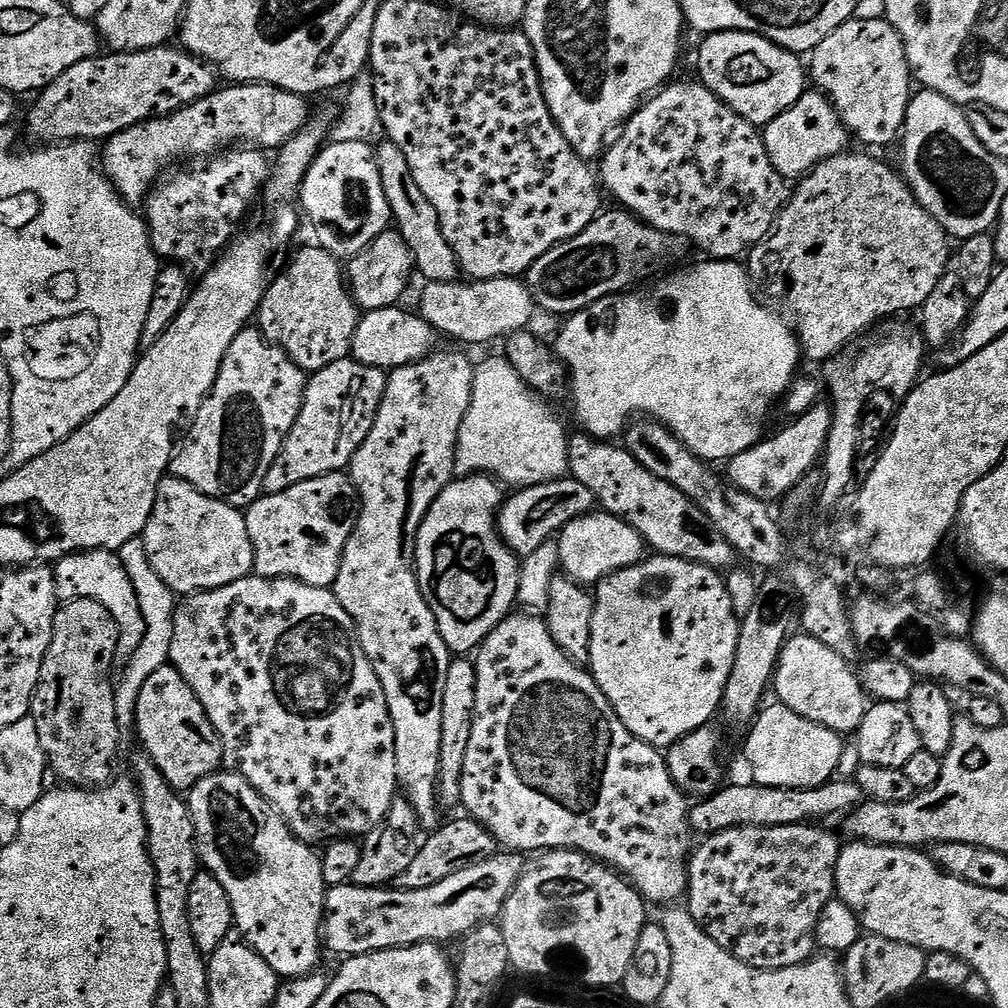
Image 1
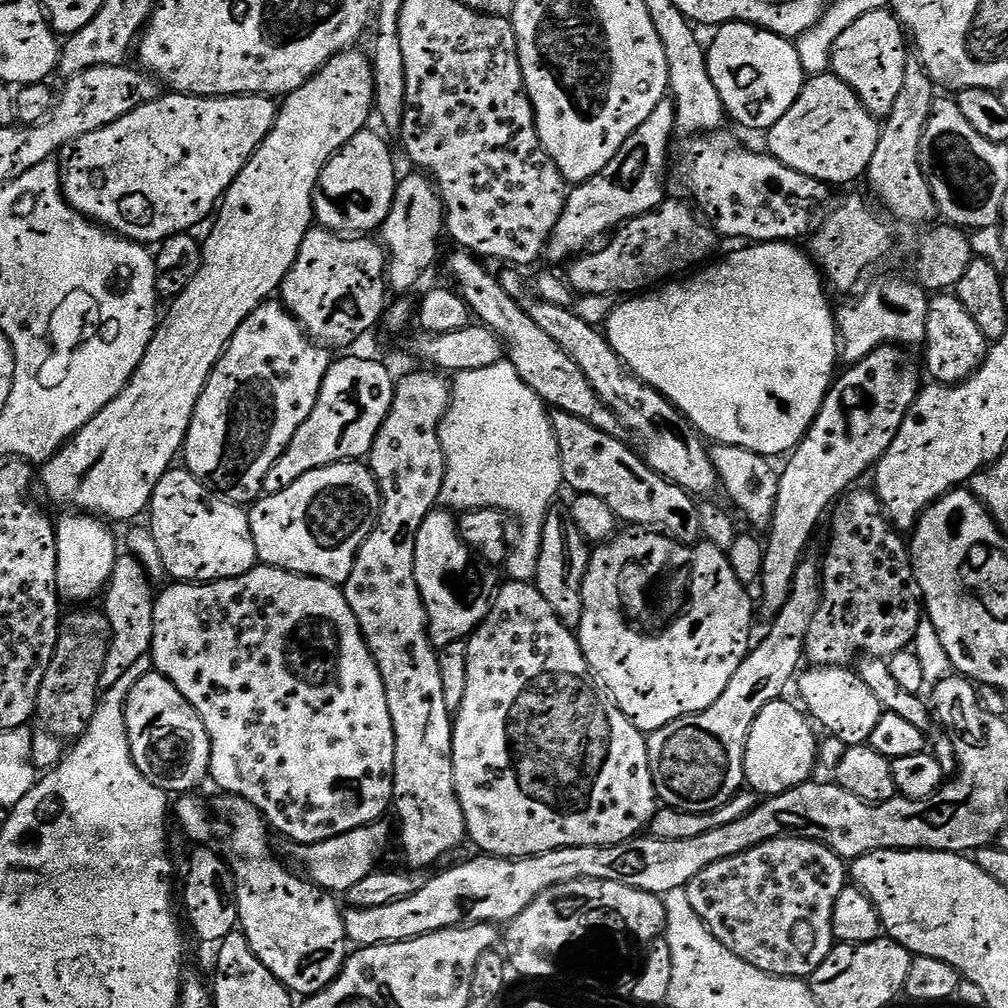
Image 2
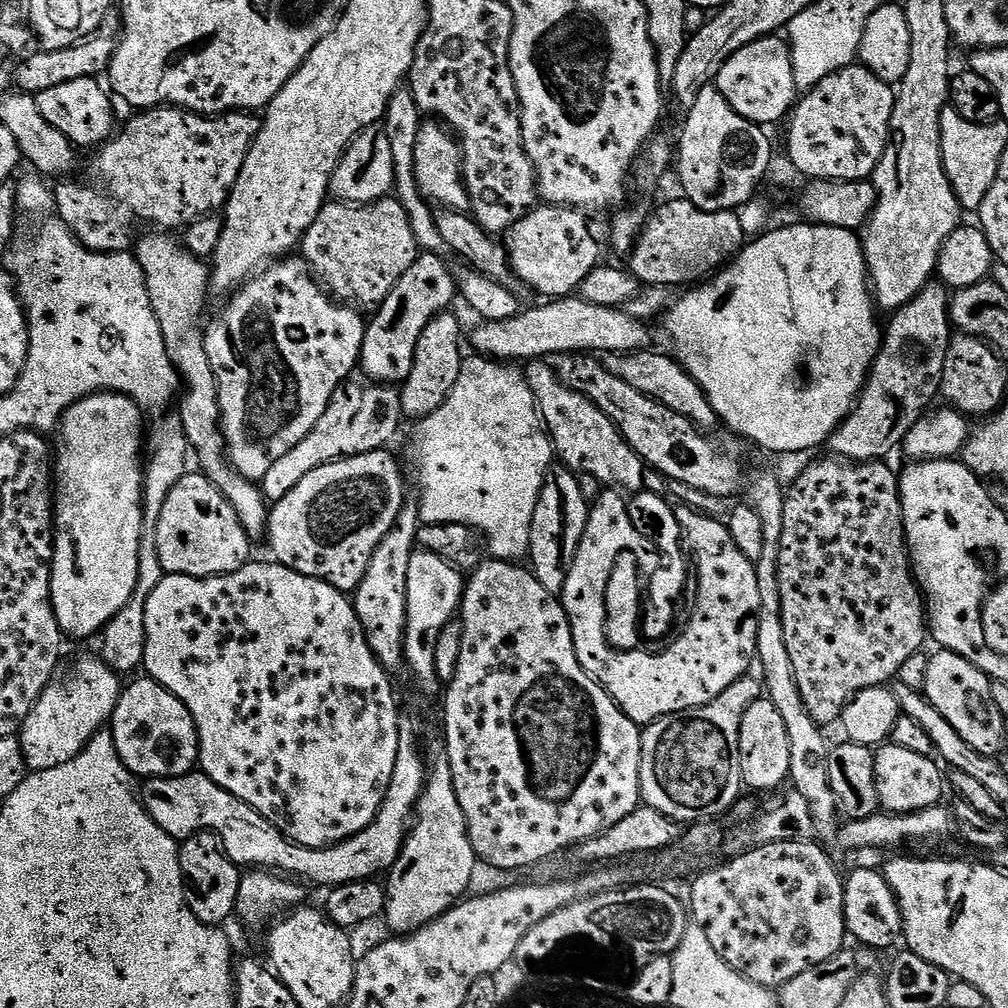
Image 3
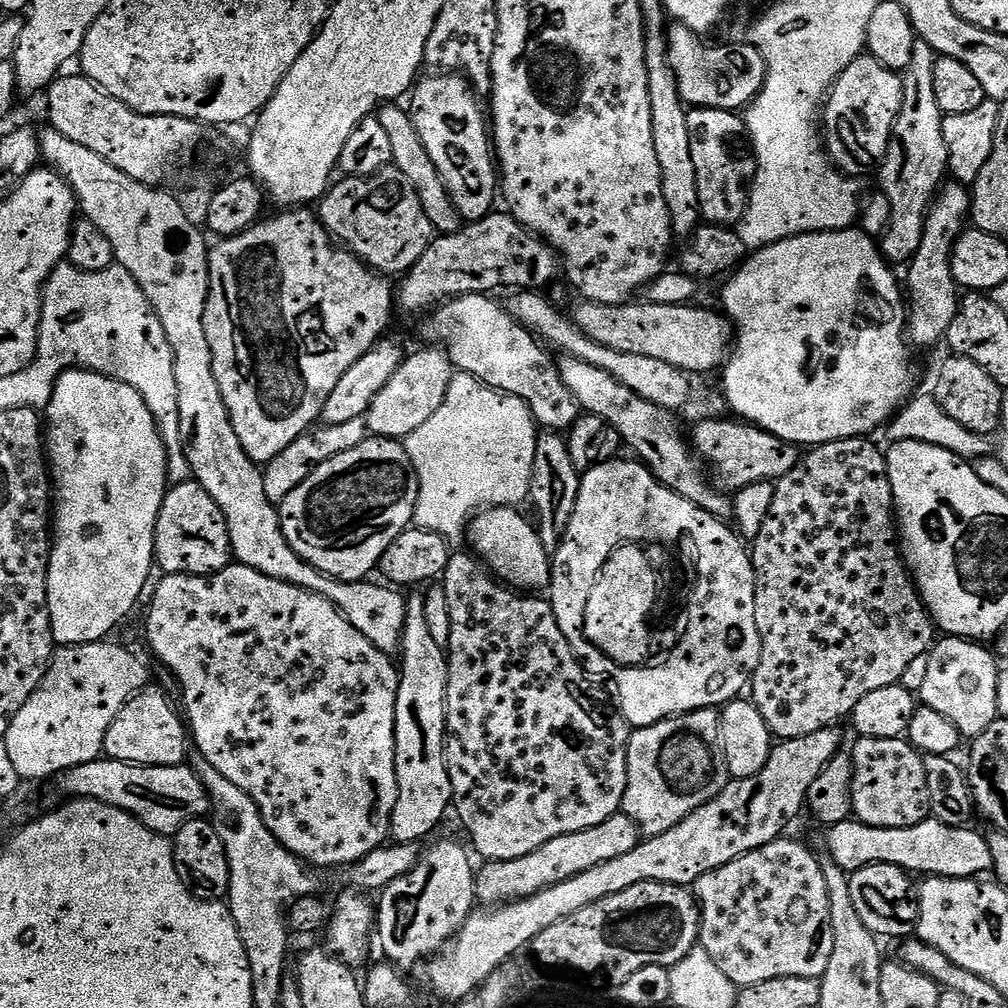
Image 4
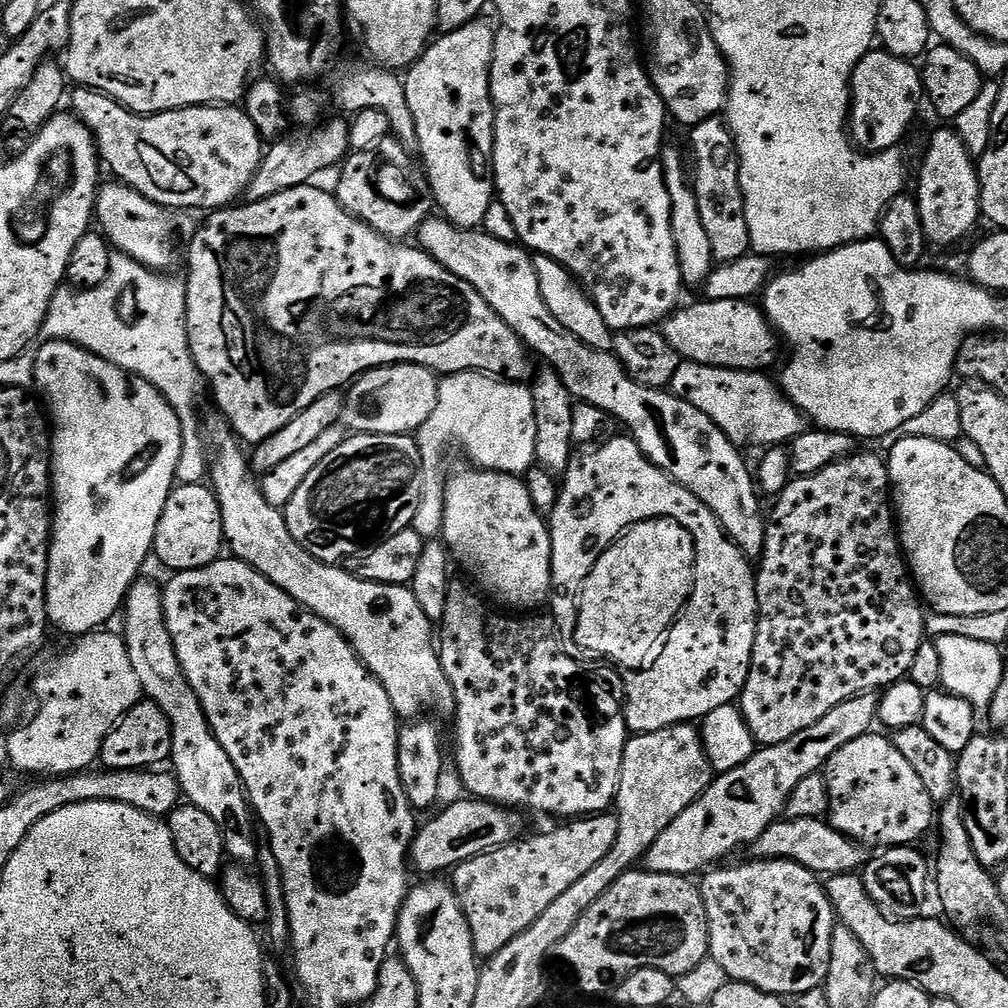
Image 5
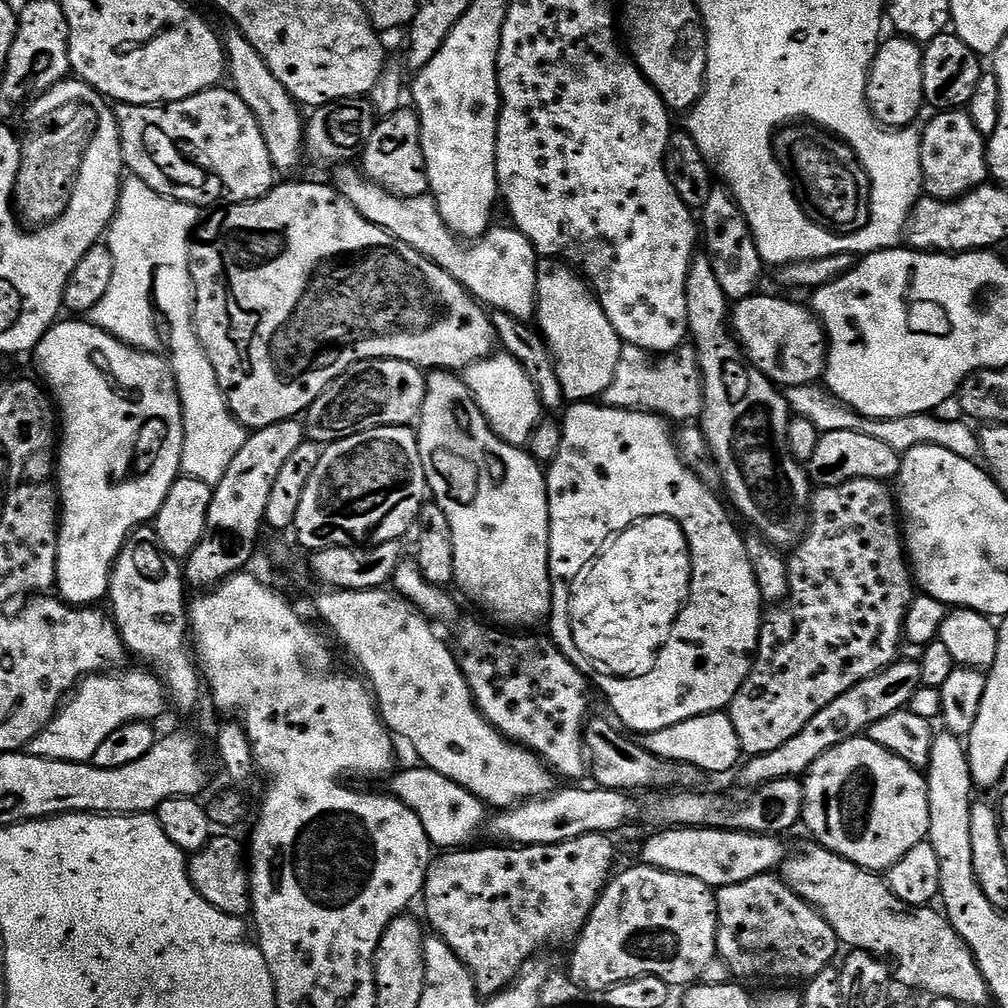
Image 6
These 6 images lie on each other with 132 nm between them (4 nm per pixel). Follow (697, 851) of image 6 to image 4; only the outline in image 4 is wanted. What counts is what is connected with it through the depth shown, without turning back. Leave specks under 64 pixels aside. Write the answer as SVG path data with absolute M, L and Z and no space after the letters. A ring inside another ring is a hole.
M849 818L831 825L824 836L824 848L827 859L832 860L846 873L854 873L871 864L889 864L898 866L909 874L924 872L925 877L945 876L947 880L970 880L980 878L992 872L992 855L988 845L988 837L982 831L975 832L975 827L955 828L946 826L942 821L929 818L918 822L909 828L875 828L869 824L862 824L855 818Z

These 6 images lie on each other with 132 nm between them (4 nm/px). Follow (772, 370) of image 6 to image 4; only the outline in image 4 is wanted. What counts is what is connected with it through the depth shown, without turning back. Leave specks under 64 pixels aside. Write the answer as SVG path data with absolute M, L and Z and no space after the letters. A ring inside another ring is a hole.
M580 302L574 315L576 327L596 344L610 346L626 354L642 354L670 362L683 372L712 372L723 369L734 344L734 328L727 315L696 306L658 305L649 302L622 304L594 304Z

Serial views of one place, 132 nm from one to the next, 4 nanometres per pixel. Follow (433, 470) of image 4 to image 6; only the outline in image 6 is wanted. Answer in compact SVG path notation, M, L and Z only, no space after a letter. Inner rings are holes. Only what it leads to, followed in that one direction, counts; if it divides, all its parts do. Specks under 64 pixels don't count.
M507 354L487 356L485 360L474 362L463 369L462 379L494 434L498 434L498 438L508 444L527 445L527 440L540 420L542 409L534 382L530 382L526 370L522 370L516 359Z

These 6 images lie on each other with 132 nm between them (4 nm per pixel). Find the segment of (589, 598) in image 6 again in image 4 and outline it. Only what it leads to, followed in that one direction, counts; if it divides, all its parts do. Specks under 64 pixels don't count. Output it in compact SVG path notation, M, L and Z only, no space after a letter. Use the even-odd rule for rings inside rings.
M624 548L624 552L616 552L611 564L603 568L594 582L594 590L590 590L590 602L586 606L584 619L584 637L589 645L597 648L604 656L609 656L616 666L640 666L648 656L648 630L651 618L652 592L654 581L652 572L648 569L648 560L636 552L636 548Z

